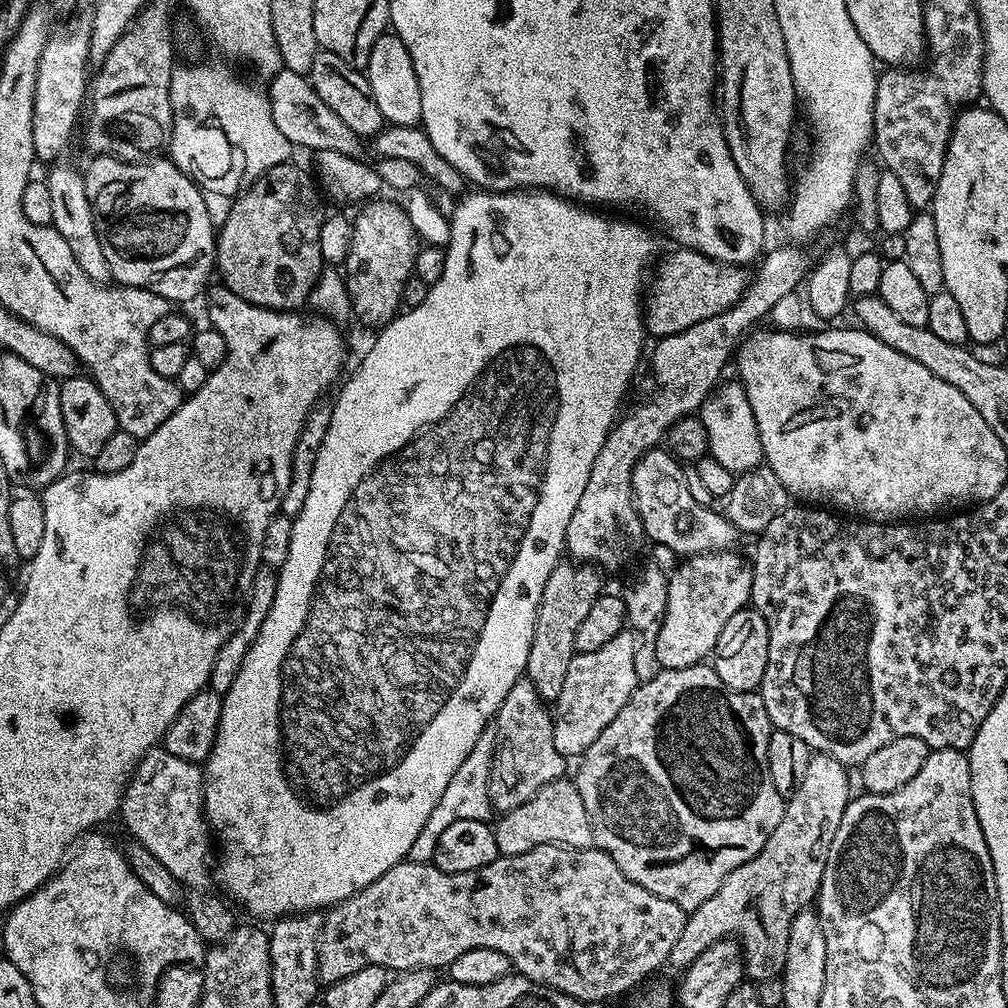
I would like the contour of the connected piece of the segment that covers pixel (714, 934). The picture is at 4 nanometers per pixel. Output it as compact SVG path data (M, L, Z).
M825 752L809 755L806 774L802 774L796 793L787 797L782 822L774 826L774 834L766 838L766 846L762 846L750 862L731 872L718 894L685 919L684 929L678 942L674 942L670 957L673 965L691 964L700 957L702 950L735 933L732 931L745 918L748 904L756 911L760 928L773 950L776 954L783 953L796 916L819 897L830 846L834 834L838 834L838 826L842 826L842 814L848 808L848 772L846 765Z

